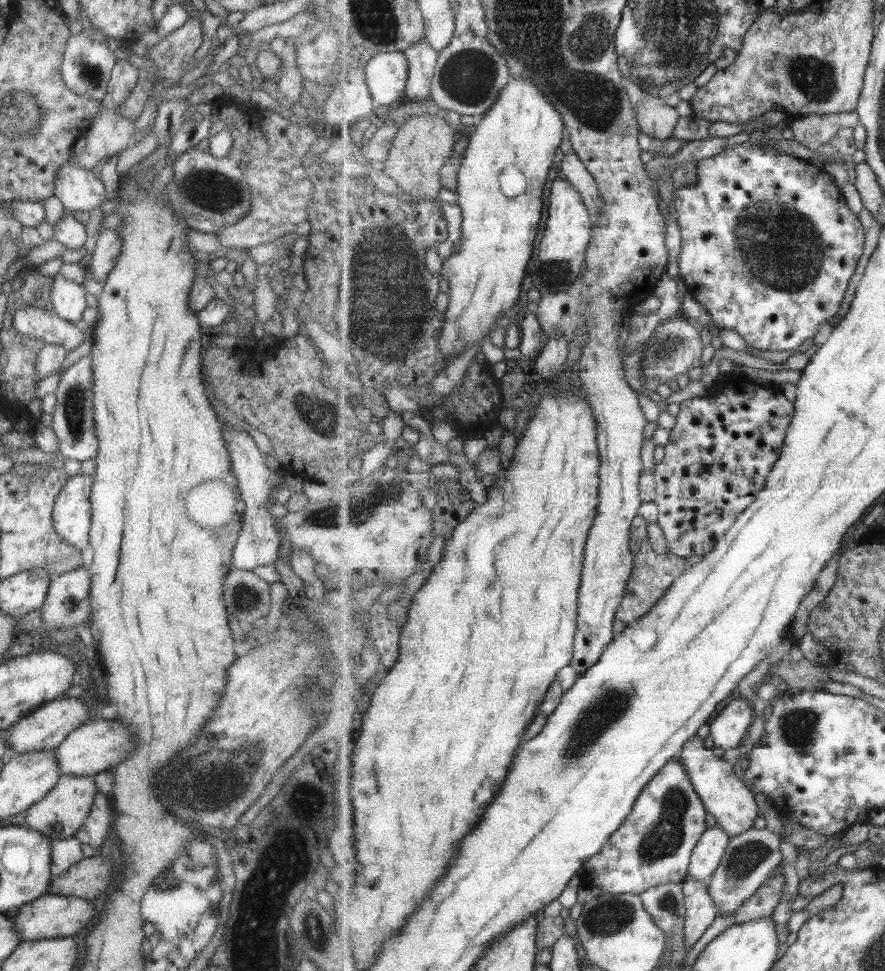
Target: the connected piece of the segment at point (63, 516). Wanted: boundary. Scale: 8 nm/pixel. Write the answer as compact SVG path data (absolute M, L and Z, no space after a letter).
M80 473L64 483L53 504L52 525L63 542L81 550L89 546L92 476Z

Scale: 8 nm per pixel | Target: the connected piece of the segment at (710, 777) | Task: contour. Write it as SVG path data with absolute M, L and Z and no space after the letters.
M697 735L691 737L678 758L683 763L694 789L702 798L706 810L714 816L717 824L721 825L731 838L739 836L753 828L753 820L759 814L754 791L737 777L730 762L716 756L715 752L703 746L703 739Z

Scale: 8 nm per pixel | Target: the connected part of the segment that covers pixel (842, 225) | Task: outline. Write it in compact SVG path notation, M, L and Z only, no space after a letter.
M749 140L731 145L717 156L706 158L699 163L696 172L698 182L692 185L681 185L676 190L677 201L674 203L678 213L677 221L682 228L683 250L680 271L687 291L704 306L720 329L739 331L739 334L742 334L753 348L779 352L779 350L793 350L801 346L807 338L813 338L819 332L821 322L828 322L836 312L841 310L845 294L849 292L847 290L849 282L855 276L859 258L863 256L863 250L865 250L865 228L861 226L861 220L849 209L841 189L823 168L817 168L808 161L778 153L774 149Z

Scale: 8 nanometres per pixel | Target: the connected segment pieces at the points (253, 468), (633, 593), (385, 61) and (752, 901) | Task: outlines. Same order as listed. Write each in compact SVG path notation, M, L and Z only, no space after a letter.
M224 422L222 430L223 443L227 447L226 450L231 460L230 470L235 483L234 487L245 504L245 510L240 520L240 529L233 547L231 565L235 570L252 571L258 566L271 565L278 558L277 547L283 534L277 518L269 513L268 498L272 488L283 483L284 480L283 476L277 475L267 468L265 460L261 458L261 452L248 433L242 430L229 432Z
M637 515L631 529L631 550L635 557L633 575L629 580L625 598L617 609L616 618L629 624L649 614L653 607L667 594L675 582L683 576L689 566L687 558L668 551L666 555L657 554L649 538L650 522L643 515Z
M404 52L363 56L371 95L377 105L389 106L406 99L410 60Z
M780 864L769 878L761 885L759 890L739 908L733 924L749 923L753 920L773 917L777 906L781 904L786 886L784 864Z

